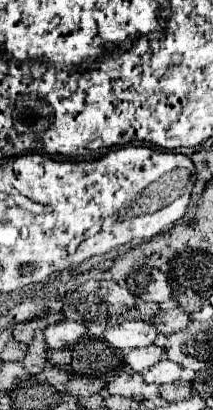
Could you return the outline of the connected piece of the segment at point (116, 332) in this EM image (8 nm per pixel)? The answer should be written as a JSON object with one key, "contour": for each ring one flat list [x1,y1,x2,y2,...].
{"contour":[[123,321,105,331,105,339,111,347,121,351,131,351,137,347,147,347,155,343,159,331,147,321]]}

